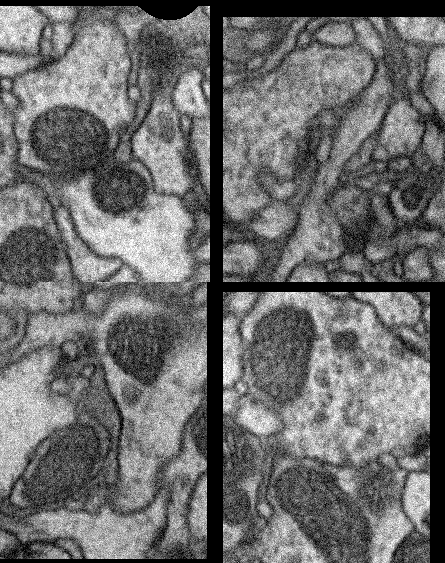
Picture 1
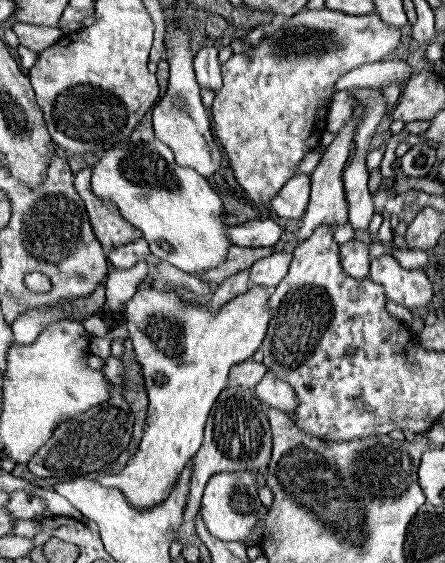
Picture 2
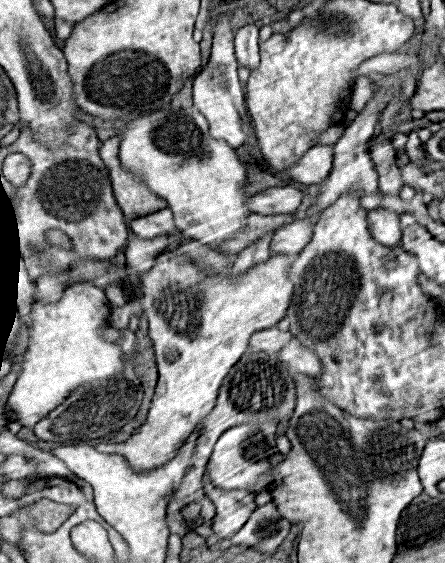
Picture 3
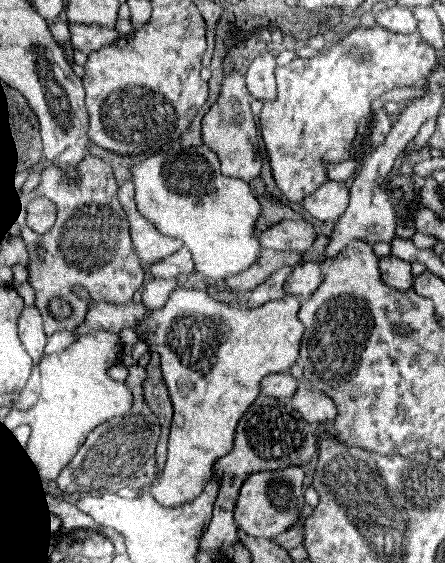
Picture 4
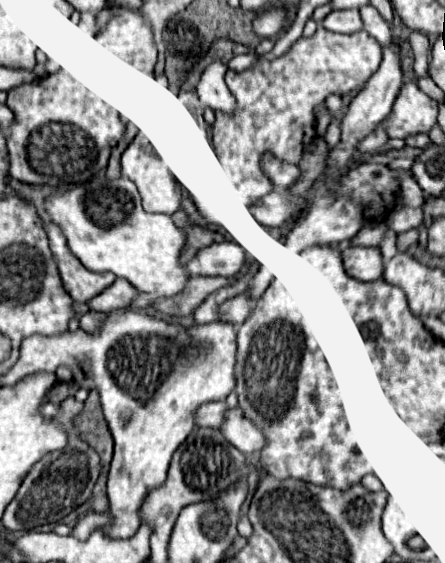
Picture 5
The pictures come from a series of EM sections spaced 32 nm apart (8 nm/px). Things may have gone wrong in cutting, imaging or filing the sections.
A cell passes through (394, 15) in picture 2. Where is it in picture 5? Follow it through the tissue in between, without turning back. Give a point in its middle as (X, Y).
(376, 25)

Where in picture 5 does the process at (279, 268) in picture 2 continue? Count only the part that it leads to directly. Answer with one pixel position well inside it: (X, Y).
(234, 311)

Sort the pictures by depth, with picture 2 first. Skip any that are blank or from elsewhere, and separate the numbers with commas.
2, 3, 4, 1, 5

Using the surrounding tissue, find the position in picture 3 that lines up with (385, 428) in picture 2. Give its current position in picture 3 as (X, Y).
(396, 413)

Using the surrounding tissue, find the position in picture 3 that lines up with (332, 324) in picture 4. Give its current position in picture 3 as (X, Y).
(318, 283)

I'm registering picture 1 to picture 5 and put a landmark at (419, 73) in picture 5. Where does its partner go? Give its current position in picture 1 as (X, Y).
(412, 86)

